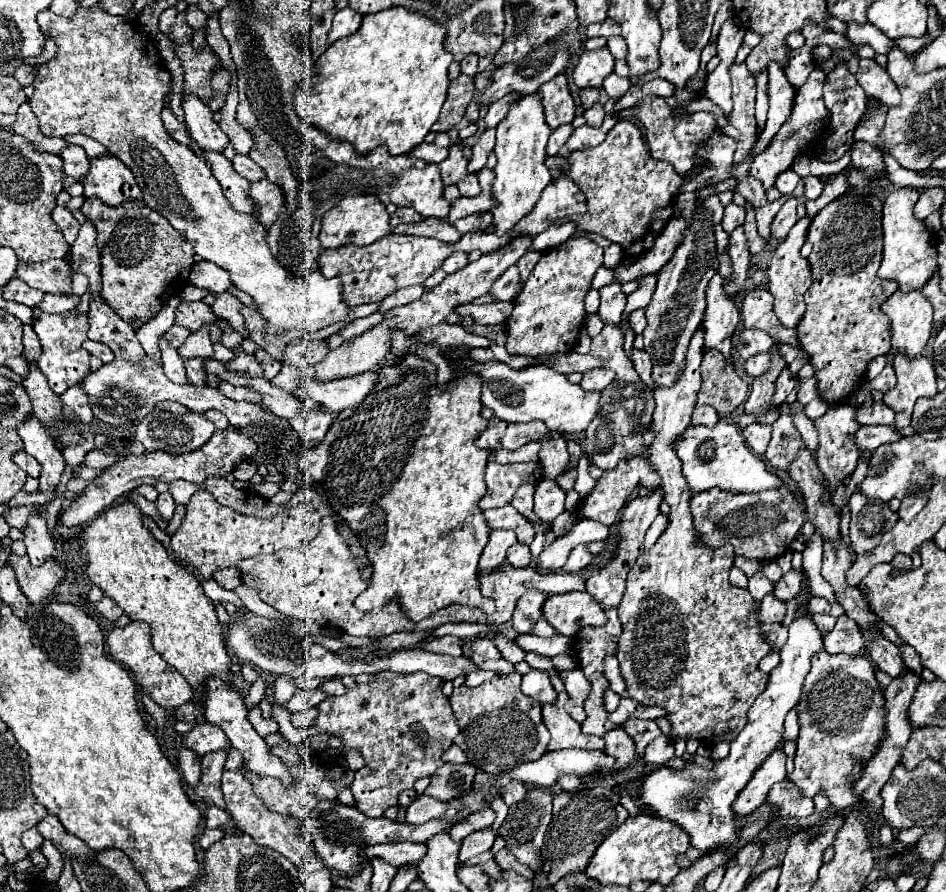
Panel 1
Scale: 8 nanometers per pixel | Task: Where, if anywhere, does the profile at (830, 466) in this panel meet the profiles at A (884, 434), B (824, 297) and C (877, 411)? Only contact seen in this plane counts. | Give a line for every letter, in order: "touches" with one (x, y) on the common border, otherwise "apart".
A: touches (854, 439)
B: touches (837, 404)
C: touches (854, 418)

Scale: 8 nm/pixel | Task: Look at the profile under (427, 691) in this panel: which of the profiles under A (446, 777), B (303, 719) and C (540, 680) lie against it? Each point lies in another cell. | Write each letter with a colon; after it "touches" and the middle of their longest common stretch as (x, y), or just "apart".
A: touches (436, 769)
B: touches (317, 716)
C: apart

